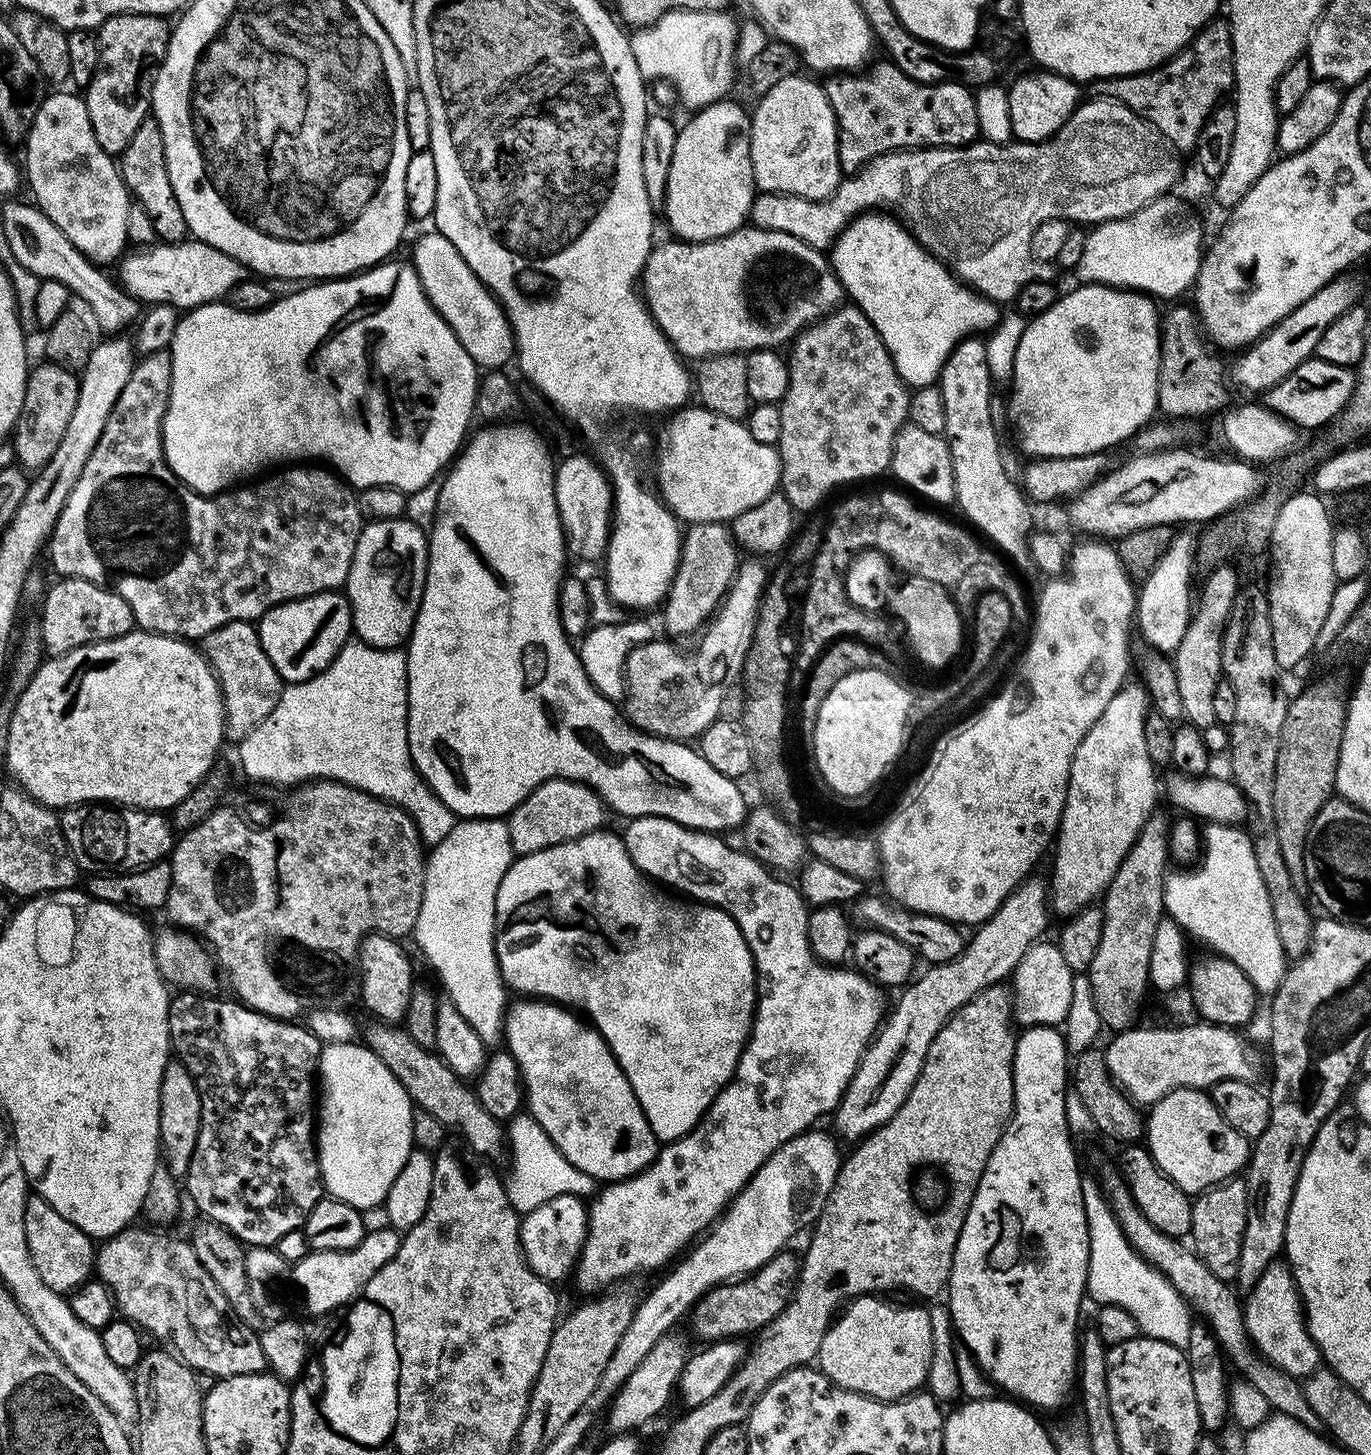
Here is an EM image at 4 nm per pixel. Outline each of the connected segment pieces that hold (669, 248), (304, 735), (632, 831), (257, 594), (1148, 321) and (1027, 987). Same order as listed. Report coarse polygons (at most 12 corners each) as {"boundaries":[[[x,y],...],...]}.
{"boundaries":[[[745,226],[657,243],[642,295],[689,361],[841,303],[829,257]],[[359,638],[239,741],[252,780],[458,817],[416,773],[408,657]],[[629,819],[641,872],[738,922],[752,1031],[682,1138],[588,1204],[584,1294],[671,1265],[835,1113],[886,1016],[724,838]],[[137,359],[52,531],[143,631],[343,589],[357,493],[324,466],[187,488]],[[1080,284],[1031,317],[1007,397],[1028,458],[1157,415],[1161,309]],[[1037,942],[1010,977],[1020,1026],[1063,1025],[1074,973]]]}

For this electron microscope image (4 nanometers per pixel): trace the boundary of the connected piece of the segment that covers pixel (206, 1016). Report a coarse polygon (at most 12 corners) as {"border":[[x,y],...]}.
{"border":[[180,990],[186,1196],[271,1248],[325,1195],[320,1039]]}

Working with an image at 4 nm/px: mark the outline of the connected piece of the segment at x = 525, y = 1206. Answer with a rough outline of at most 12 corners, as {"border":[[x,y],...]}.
{"border":[[531,1114],[507,1125],[512,1177],[525,1214],[558,1194],[588,1198],[597,1181],[571,1164]]}

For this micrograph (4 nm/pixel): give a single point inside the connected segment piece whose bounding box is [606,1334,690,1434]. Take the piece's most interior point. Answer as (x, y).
(645, 1393)

